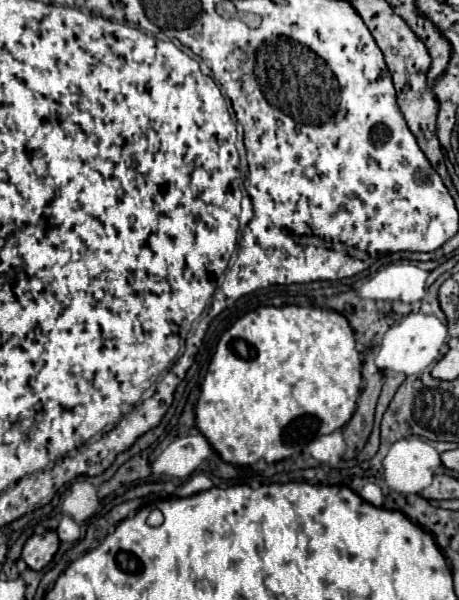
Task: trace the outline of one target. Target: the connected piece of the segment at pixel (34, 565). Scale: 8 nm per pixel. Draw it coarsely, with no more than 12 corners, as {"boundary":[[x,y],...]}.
{"boundary":[[56,531],[34,535],[22,549],[30,569],[40,571],[58,547]]}

